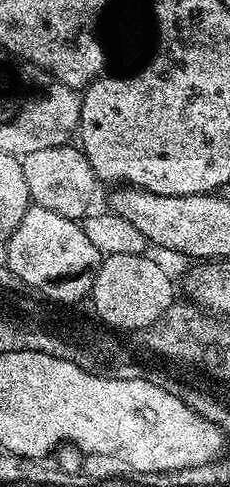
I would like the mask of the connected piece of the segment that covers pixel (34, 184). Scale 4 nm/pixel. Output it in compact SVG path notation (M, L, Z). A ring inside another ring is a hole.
M68 144L45 148L41 152L29 152L21 161L25 185L29 187L29 196L34 205L49 208L49 212L57 212L57 216L76 220L82 219L92 209L90 206L95 198L97 179L89 160L78 145Z

